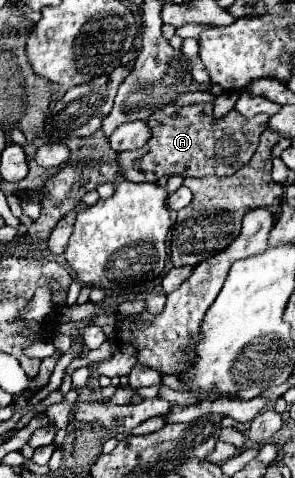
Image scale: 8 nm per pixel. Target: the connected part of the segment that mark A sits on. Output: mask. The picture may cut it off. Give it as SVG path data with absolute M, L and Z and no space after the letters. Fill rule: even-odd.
M210 103L198 105L166 105L150 115L148 125L152 127L152 139L134 151L124 151L118 155L120 167L128 181L158 181L162 175L182 175L182 177L208 177L208 175L234 175L244 167L256 147L258 137L268 127L268 115L256 115L252 119L240 117L232 109L224 119L216 119ZM156 175L156 179L154 179Z

